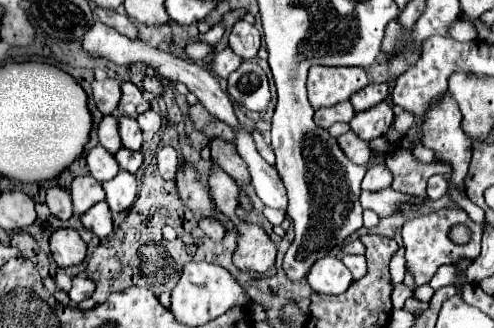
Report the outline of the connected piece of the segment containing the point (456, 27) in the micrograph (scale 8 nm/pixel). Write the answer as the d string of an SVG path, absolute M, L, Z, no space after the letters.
M456 21L449 29L449 35L460 42L472 41L477 38L476 29L468 22Z

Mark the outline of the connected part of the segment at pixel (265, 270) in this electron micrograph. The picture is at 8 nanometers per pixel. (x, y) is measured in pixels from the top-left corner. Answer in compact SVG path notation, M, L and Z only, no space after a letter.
M234 221L238 231L238 247L234 251L234 265L248 269L254 277L272 277L276 273L276 245L266 231L256 223Z

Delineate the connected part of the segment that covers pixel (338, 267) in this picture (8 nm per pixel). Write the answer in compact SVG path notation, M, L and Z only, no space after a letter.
M326 255L320 257L310 273L308 273L308 283L316 293L342 293L350 287L352 283L352 273L346 269L346 265L340 261L340 257Z

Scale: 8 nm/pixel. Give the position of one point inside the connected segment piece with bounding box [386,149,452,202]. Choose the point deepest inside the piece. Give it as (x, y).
(410, 175)

